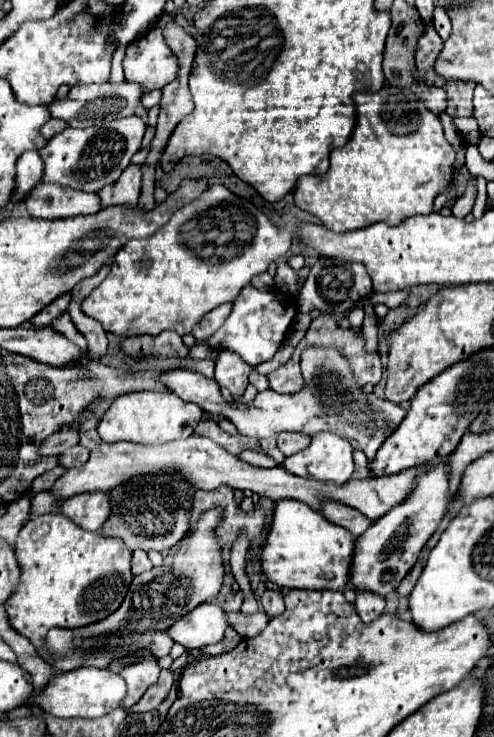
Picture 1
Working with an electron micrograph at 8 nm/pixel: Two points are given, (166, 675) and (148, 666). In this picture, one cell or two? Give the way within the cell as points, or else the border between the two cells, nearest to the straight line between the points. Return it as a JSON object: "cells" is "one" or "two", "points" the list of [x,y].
{"cells":"two","points":[[131,709],[142,698],[148,687],[151,687],[158,681],[161,669]]}

